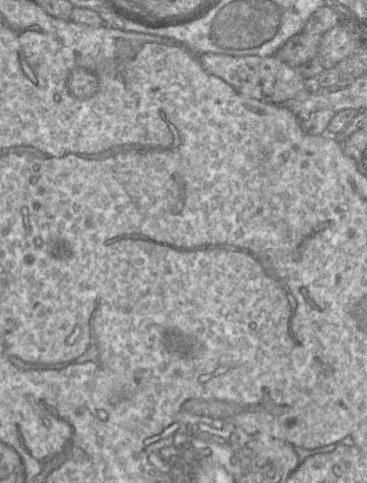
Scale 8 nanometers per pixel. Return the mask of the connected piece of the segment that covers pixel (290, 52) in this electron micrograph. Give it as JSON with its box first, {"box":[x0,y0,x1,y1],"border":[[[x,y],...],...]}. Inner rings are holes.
{"box":[274,32,321,67],"border":[[[300,32],[288,39],[274,55],[292,67],[299,67],[318,55],[321,37],[318,33]]]}

